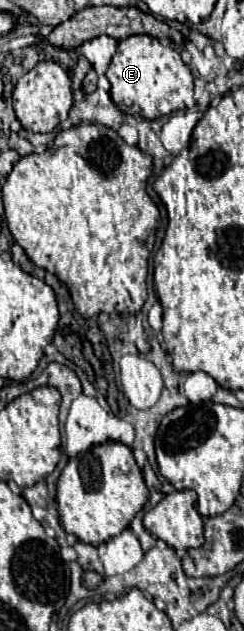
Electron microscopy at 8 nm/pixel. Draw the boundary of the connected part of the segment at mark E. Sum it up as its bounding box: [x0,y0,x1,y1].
[105,34,195,120]

